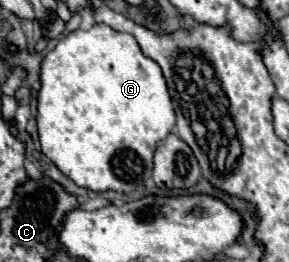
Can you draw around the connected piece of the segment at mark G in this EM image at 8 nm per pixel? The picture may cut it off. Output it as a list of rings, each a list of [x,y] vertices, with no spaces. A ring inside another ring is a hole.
[[[98,23],[88,31],[72,31],[42,61],[42,89],[38,93],[38,135],[42,153],[76,185],[96,193],[136,193],[152,189],[152,157],[158,143],[172,133],[176,113],[168,95],[166,79],[156,61],[142,55],[130,33],[114,31]]]

